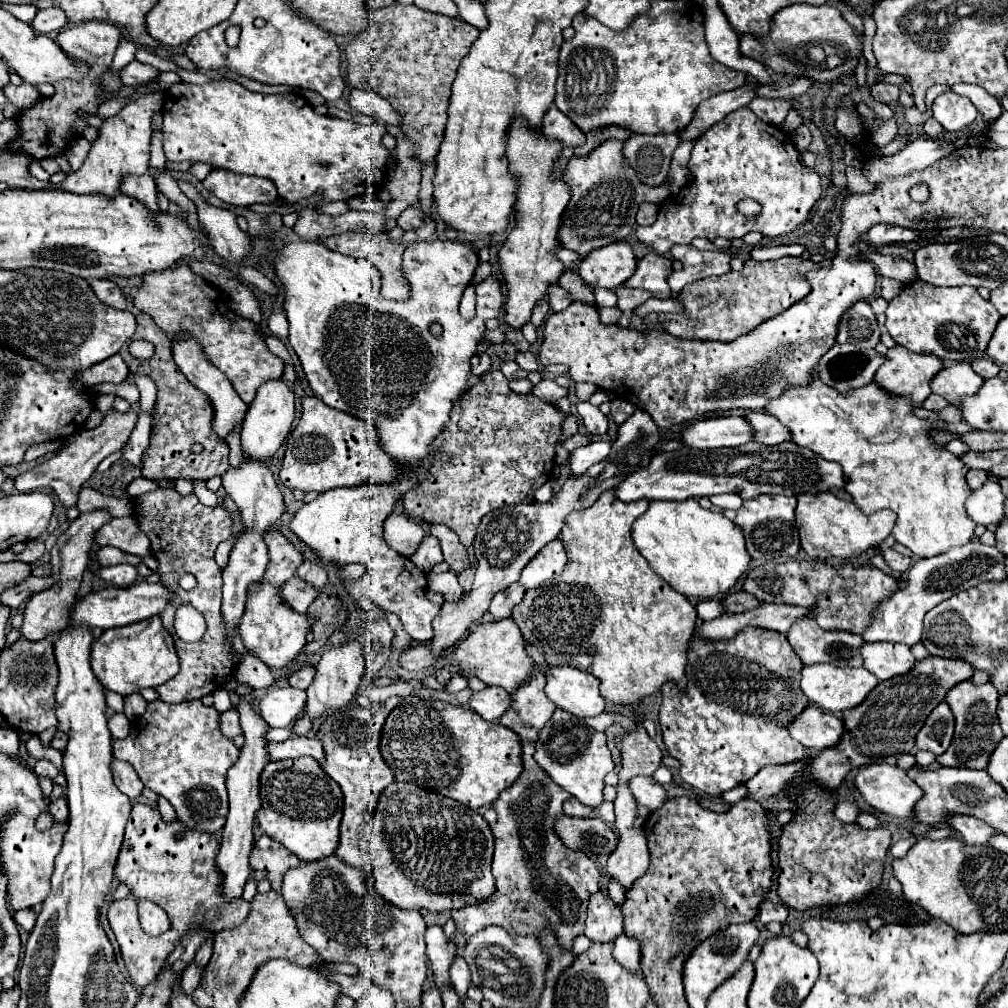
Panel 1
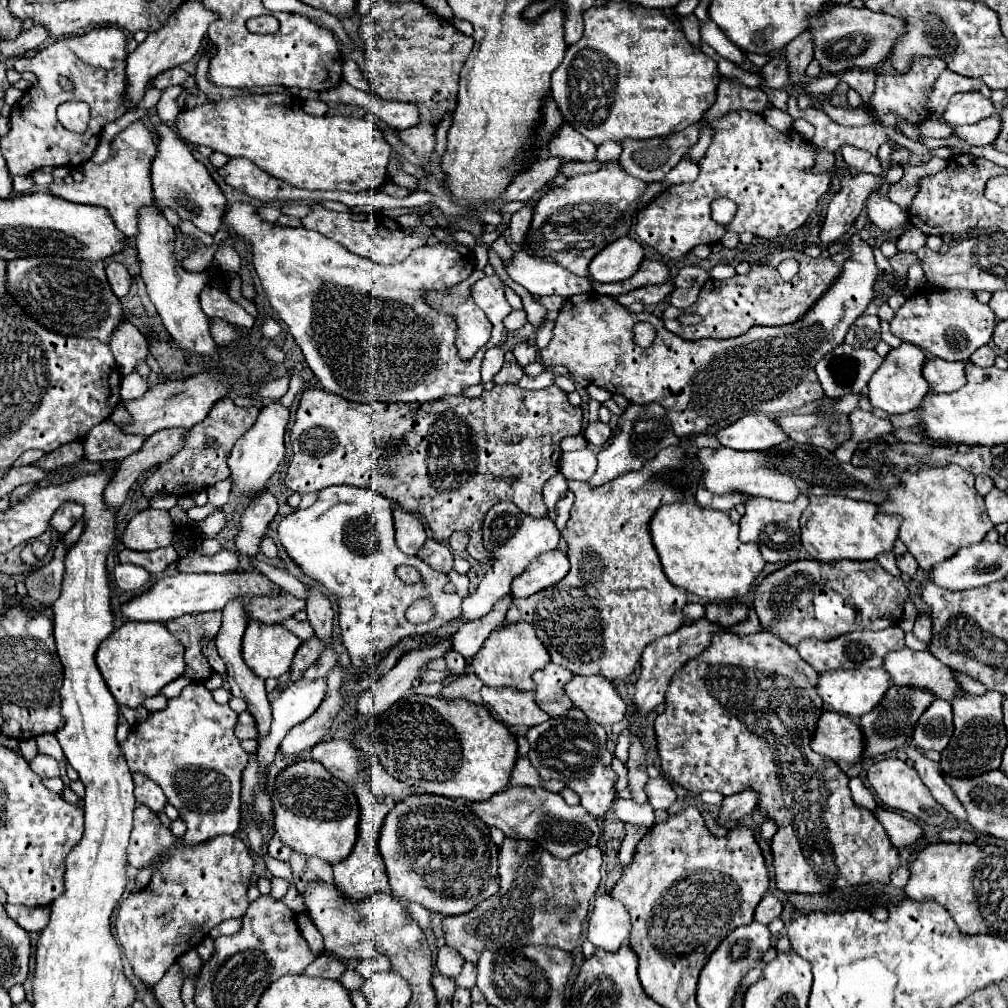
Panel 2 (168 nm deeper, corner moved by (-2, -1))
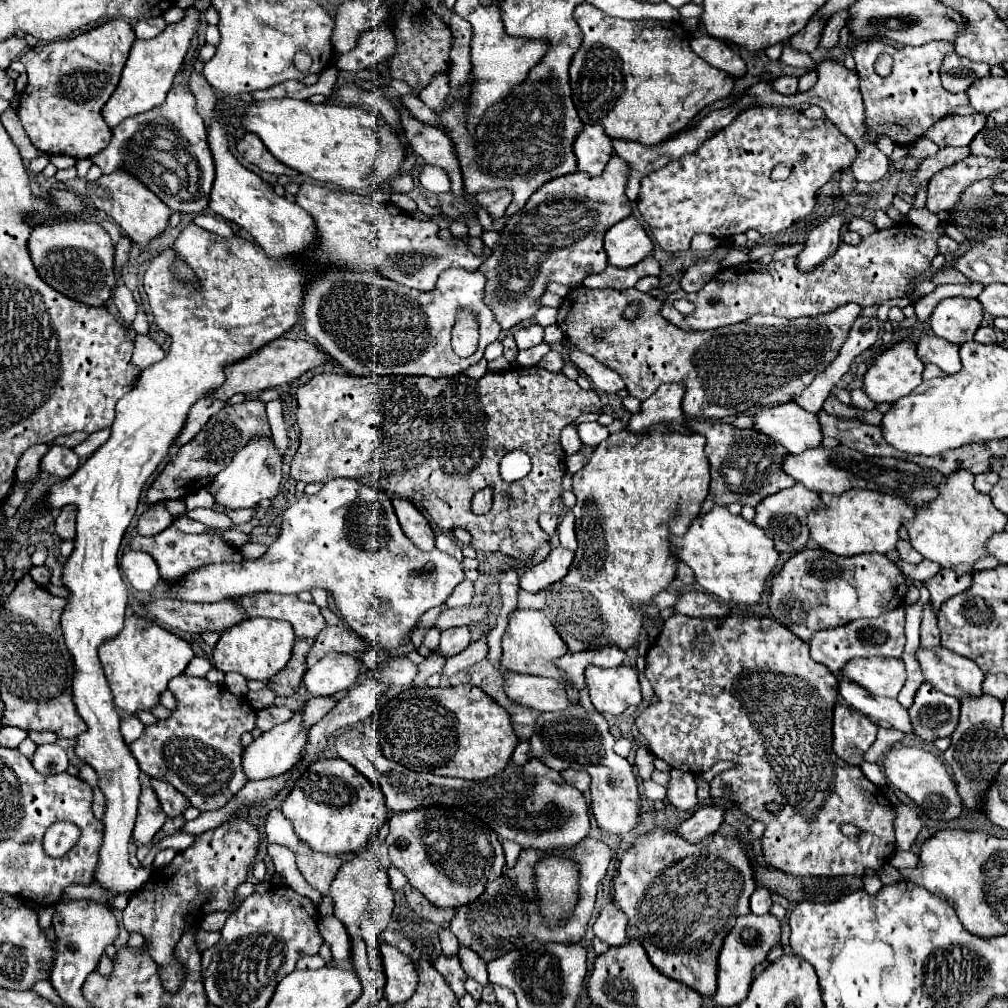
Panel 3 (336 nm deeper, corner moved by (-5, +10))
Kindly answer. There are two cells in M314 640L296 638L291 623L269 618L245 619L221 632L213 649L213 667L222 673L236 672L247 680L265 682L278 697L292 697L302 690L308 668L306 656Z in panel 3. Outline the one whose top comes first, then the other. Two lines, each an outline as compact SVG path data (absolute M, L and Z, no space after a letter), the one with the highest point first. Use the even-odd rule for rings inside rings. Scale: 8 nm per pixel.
M269 618L245 619L221 632L213 649L213 667L222 673L236 672L247 680L268 682L290 661L295 633L291 623Z
M306 638L295 639L292 649L290 661L286 667L278 672L275 677L266 682L267 687L274 691L278 697L292 697L302 690L303 677L308 668L306 664L306 656L310 648L314 644L314 640Z

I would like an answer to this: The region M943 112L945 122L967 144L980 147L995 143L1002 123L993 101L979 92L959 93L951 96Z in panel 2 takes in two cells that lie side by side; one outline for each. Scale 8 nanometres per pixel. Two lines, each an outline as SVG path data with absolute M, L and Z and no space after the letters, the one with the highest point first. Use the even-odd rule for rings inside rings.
M976 91L954 94L946 108L943 118L953 129L976 124L998 112L998 108L994 106L992 100Z
M994 114L984 120L958 128L954 128L954 133L967 144L980 147L990 146L995 143L1001 133L1002 123L1000 116Z

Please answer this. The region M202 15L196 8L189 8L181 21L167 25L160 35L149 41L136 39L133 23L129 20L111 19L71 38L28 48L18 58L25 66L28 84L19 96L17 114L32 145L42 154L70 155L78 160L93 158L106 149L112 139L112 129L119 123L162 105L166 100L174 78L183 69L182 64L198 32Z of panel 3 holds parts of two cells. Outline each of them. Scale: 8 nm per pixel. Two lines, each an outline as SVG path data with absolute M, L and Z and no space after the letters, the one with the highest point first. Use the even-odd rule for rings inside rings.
M189 8L185 17L167 25L160 35L149 41L136 40L132 45L127 63L124 66L118 87L110 100L101 109L103 122L115 129L127 117L135 117L162 105L174 83L177 73L183 69L182 64L191 47L192 39L198 32L203 13L196 8Z
M111 19L71 38L33 45L18 58L25 66L28 84L19 96L17 114L32 145L42 154L70 155L81 160L93 158L108 147L112 129L103 122L101 109L118 87L132 45L137 40L132 28L129 20Z

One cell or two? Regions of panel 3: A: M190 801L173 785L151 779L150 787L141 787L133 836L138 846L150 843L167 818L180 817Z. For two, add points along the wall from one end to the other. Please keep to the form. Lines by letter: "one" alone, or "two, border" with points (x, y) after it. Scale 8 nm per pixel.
A: two, border (150, 785), (159, 800), (162, 812), (167, 817)

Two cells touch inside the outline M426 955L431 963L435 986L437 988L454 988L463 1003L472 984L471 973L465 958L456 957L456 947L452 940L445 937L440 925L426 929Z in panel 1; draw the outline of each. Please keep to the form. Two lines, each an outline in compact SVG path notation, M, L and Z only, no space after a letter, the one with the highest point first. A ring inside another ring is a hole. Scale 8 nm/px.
M438 924L426 929L424 939L428 962L431 963L435 975L435 986L443 990L450 988L450 967L456 958L455 944L445 937L443 929Z
M456 957L454 959L454 963L450 967L450 982L452 984L451 987L454 988L461 1003L463 1003L472 984L471 973L465 958Z

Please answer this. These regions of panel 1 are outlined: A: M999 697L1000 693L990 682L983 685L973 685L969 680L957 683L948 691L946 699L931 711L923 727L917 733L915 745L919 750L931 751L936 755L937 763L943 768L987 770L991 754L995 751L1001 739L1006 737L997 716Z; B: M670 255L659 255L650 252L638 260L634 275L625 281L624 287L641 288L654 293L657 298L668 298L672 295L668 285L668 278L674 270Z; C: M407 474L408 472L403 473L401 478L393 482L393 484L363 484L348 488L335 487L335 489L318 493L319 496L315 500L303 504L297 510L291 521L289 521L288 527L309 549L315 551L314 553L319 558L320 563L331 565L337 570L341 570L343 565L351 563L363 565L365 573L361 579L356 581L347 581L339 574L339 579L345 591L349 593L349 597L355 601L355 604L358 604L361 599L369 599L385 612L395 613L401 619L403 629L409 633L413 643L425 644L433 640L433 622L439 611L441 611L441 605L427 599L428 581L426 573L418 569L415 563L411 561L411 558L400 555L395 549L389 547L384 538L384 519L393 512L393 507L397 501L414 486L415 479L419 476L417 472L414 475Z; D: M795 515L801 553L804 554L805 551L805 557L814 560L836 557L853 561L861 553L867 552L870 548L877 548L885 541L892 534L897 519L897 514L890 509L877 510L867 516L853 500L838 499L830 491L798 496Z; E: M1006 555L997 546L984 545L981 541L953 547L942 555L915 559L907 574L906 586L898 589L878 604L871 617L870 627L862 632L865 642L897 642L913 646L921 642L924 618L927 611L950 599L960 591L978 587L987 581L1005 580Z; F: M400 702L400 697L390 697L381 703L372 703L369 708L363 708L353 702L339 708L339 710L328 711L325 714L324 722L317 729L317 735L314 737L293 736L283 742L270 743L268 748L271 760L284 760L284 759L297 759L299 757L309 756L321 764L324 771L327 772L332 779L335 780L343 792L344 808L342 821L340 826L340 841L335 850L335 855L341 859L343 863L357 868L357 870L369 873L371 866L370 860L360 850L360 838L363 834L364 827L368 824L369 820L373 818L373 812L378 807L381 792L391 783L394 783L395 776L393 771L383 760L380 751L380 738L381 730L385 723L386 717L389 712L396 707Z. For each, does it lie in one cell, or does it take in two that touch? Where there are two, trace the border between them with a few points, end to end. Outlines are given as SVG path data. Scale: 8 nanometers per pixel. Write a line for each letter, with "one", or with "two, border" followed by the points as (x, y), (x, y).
A: two, border (944, 700), (954, 717), (954, 727), (950, 743), (941, 754), (936, 756)
B: one
C: one
D: one
E: one
F: two, border (317, 735), (324, 750), (322, 764)

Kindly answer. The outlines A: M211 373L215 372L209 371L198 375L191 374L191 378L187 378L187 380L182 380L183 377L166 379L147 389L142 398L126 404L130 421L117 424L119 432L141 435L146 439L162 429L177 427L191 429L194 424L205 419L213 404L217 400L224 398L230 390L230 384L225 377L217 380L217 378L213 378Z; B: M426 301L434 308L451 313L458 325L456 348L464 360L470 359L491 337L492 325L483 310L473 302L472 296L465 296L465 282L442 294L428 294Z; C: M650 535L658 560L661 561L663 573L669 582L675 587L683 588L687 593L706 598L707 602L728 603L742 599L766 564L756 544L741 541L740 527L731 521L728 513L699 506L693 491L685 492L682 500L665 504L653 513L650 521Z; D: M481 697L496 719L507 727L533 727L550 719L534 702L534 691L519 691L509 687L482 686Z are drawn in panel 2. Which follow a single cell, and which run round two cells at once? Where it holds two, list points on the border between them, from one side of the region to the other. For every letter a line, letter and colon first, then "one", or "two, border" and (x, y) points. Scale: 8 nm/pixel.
A: one
B: one
C: one
D: one

